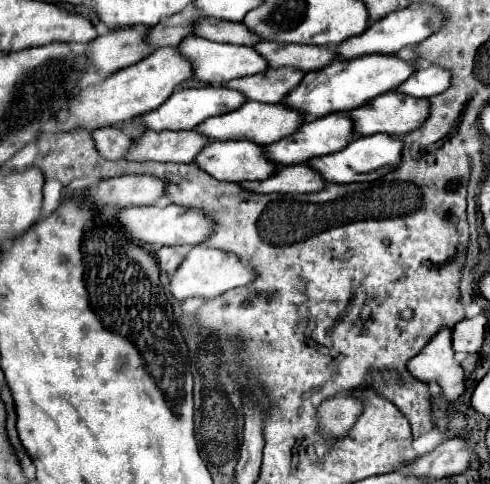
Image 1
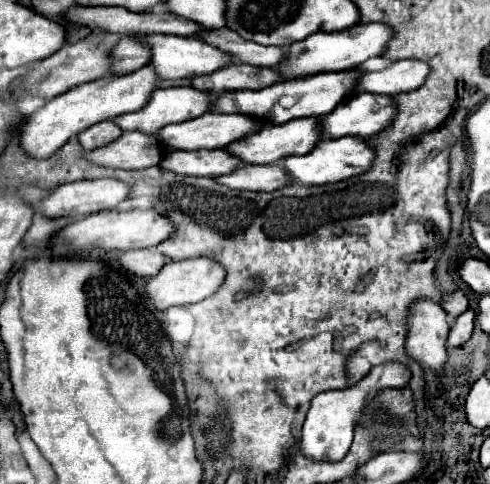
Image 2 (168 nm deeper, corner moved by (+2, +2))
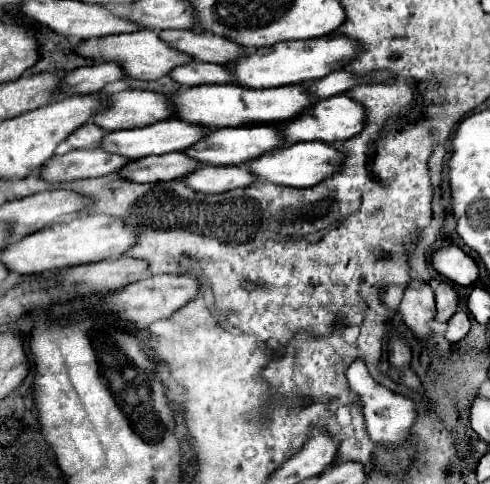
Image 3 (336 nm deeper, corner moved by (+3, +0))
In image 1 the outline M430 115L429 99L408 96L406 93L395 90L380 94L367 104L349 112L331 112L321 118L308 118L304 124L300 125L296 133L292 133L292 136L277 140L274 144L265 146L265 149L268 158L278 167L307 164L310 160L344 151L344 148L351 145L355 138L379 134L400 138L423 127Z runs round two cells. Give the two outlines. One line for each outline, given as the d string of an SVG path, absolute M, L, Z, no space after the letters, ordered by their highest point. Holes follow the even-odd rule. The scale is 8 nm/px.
M395 90L376 96L360 108L350 110L348 114L354 121L355 138L379 134L400 138L423 127L424 122L429 120L431 108L429 99L408 96L406 93Z
M331 112L321 118L308 118L300 125L296 133L287 136L283 140L277 140L274 144L265 146L267 156L278 167L288 167L297 164L307 164L310 160L319 159L322 156L332 155L344 151L355 139L355 125L348 112Z

